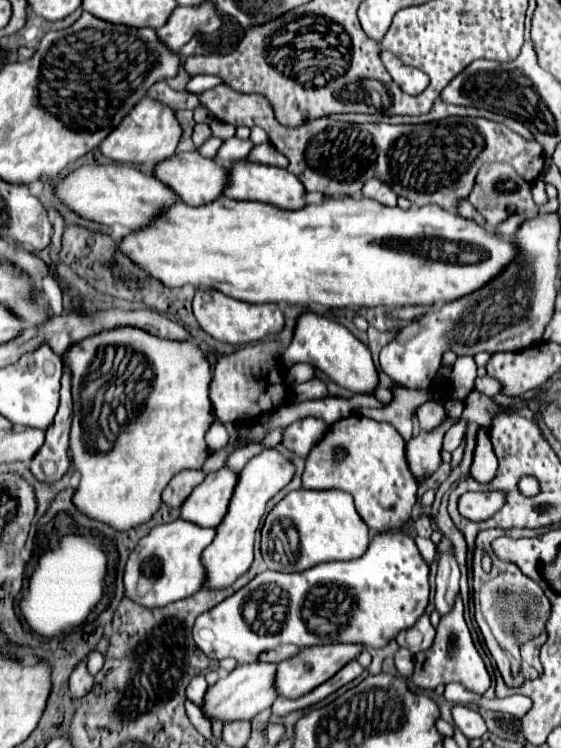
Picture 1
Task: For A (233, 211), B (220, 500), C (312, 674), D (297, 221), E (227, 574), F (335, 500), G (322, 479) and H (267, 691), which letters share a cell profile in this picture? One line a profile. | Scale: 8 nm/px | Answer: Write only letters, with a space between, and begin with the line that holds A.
A D
B
C
E
F
G
H

